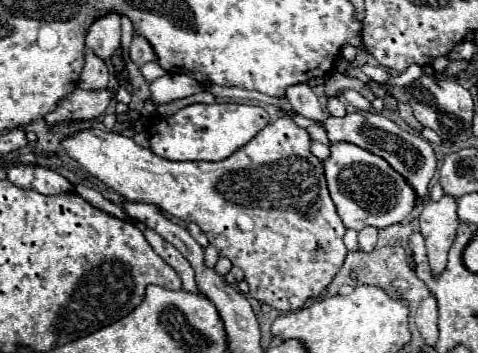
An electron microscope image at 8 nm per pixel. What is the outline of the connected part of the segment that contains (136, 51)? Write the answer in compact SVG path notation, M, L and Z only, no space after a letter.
M134 34L132 46L130 46L130 58L132 58L134 64L142 66L142 64L146 64L146 62L156 60L156 52L154 52L154 48L150 46L150 42L148 42L144 36Z

